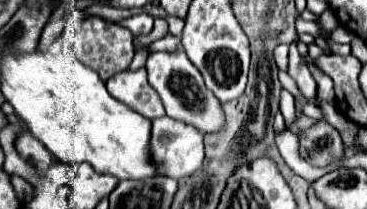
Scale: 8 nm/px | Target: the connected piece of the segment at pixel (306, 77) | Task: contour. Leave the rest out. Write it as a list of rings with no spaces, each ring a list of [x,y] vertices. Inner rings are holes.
[[[298,42],[290,44],[290,68],[288,68],[288,74],[296,80],[298,88],[302,90],[302,94],[306,98],[316,96],[316,80],[314,80],[310,68],[306,66],[306,62],[302,60],[302,56],[298,54]]]

